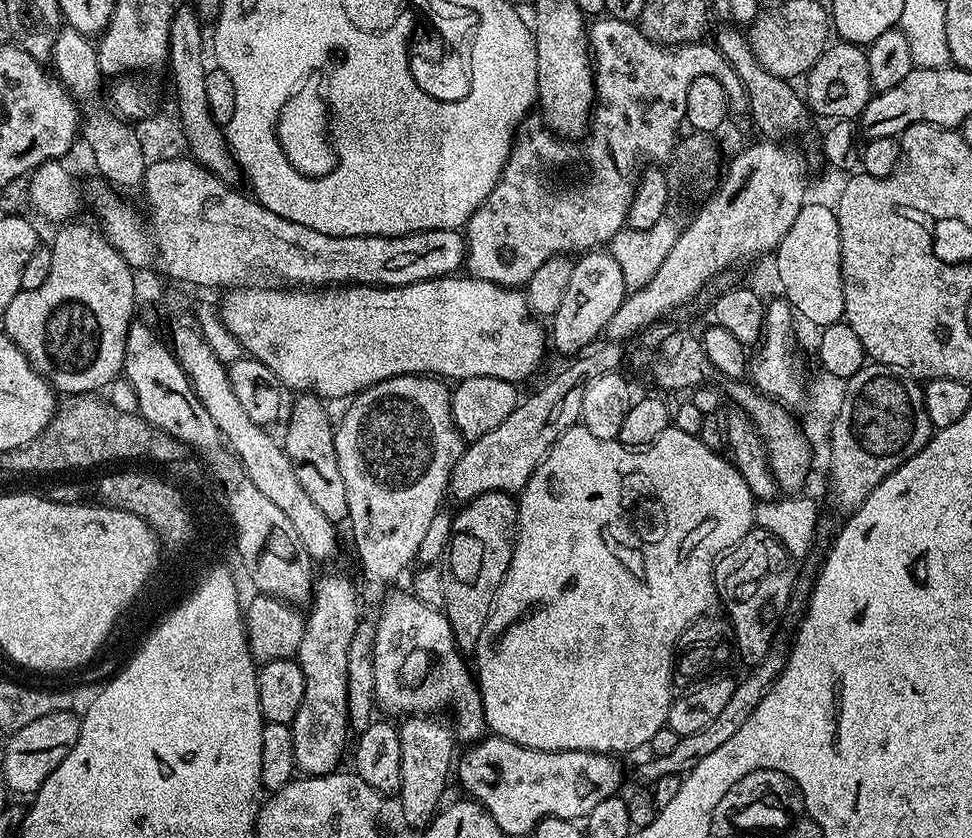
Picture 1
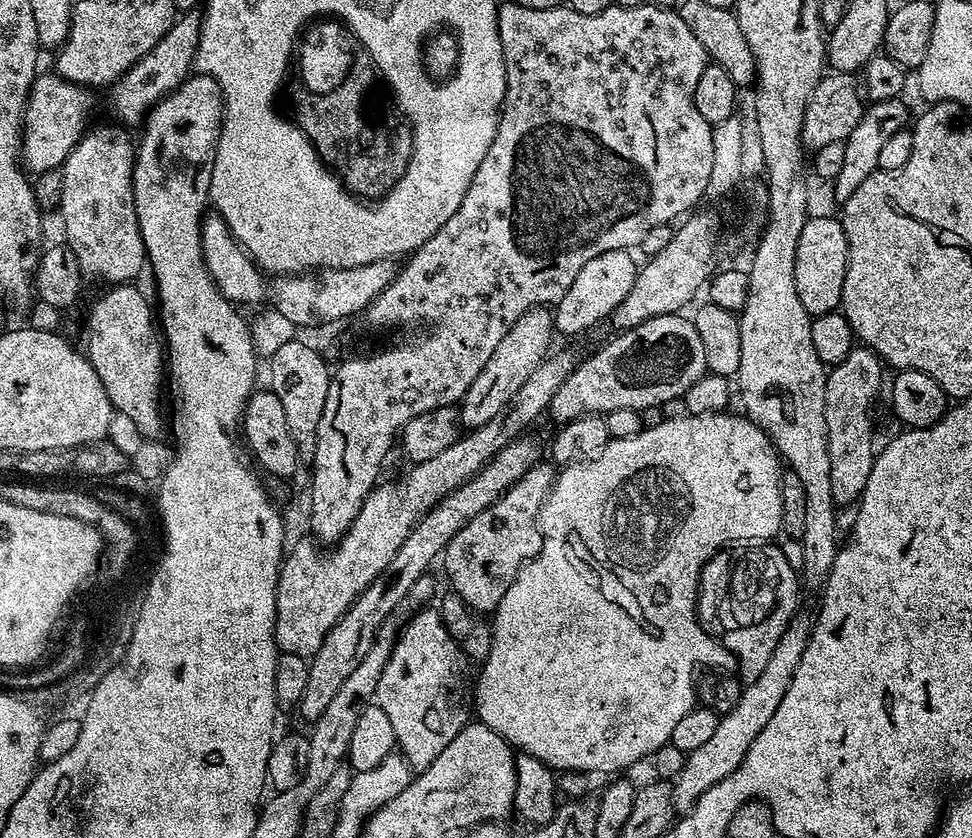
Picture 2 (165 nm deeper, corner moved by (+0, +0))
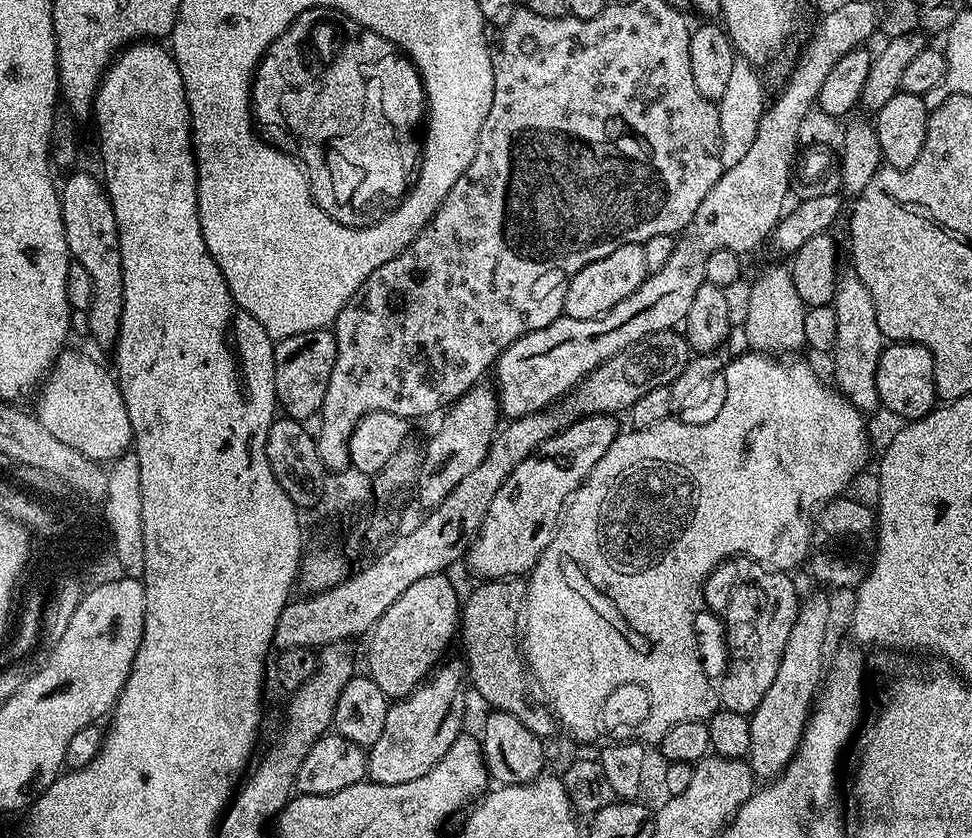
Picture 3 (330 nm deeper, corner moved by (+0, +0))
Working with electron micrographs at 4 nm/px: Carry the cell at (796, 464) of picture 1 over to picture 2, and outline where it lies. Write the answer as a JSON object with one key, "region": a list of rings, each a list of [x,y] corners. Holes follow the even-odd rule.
{"region":[[[672,313],[670,315],[658,315],[652,319],[648,319],[644,323],[640,323],[638,326],[634,328],[625,329],[620,333],[616,334],[616,338],[614,340],[608,341],[598,352],[594,353],[592,356],[588,357],[585,361],[584,359],[577,365],[575,371],[572,372],[570,378],[566,380],[558,388],[558,392],[554,394],[554,398],[551,399],[551,406],[548,409],[548,416],[556,421],[557,425],[564,425],[567,422],[570,422],[578,417],[586,416],[586,415],[599,415],[599,414],[607,414],[616,409],[634,409],[639,412],[646,411],[646,408],[654,408],[661,407],[667,401],[672,401],[676,399],[681,399],[686,390],[694,386],[695,382],[702,377],[707,375],[706,368],[706,354],[703,349],[702,338],[698,335],[698,330],[696,328],[696,323],[693,319],[688,319],[683,317],[682,314]]]}

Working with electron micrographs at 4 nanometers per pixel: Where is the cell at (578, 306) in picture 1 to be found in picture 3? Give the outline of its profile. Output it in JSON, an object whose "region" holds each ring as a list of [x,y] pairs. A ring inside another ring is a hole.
{"region":[[[623,244],[618,250],[606,254],[606,258],[598,258],[598,262],[590,262],[590,266],[582,266],[578,274],[568,281],[566,298],[564,299],[563,315],[579,320],[598,318],[606,314],[622,298],[630,298],[638,286],[650,275],[646,270],[646,257],[643,244]]]}

